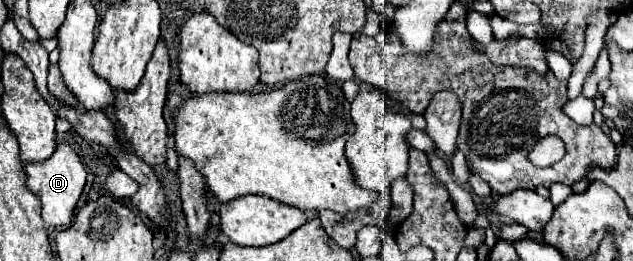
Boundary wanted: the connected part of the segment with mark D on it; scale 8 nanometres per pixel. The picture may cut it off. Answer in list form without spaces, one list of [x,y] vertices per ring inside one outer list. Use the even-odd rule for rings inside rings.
[[[58,144],[54,154],[48,160],[42,162],[30,162],[24,166],[26,170],[26,184],[28,188],[40,196],[42,200],[42,220],[48,228],[56,226],[70,226],[74,218],[74,208],[76,202],[82,194],[82,188],[86,184],[86,168],[80,160],[80,156],[68,146],[68,144]]]

